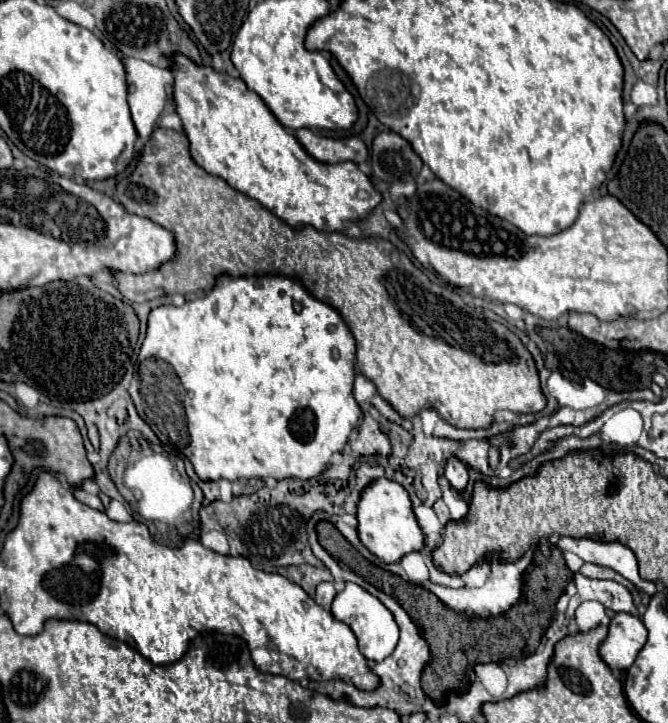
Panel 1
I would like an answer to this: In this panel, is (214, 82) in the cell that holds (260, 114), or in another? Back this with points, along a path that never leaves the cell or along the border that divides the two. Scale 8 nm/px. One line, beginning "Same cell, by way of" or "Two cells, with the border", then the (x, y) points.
Same cell, by way of (259, 111)

